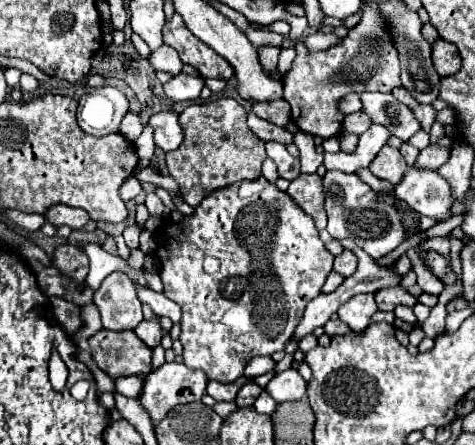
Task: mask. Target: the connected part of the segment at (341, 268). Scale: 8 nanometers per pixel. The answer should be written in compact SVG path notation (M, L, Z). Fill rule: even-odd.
M345 249L341 255L335 257L335 271L337 271L339 275L349 277L349 275L353 275L355 267L357 267L357 259L353 259L353 253L351 253L351 251Z

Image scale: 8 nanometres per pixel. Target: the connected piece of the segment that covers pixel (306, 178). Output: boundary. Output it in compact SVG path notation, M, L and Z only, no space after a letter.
M301 174L290 182L287 193L295 199L305 213L315 219L315 227L321 231L327 227L327 213L323 209L323 183L321 177L311 174Z

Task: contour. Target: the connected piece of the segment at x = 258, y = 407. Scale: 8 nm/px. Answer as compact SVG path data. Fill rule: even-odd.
M265 391L257 397L257 401L253 403L253 407L255 407L255 411L257 413L261 413L261 415L271 415L273 411L275 411L275 399L273 397L269 397Z

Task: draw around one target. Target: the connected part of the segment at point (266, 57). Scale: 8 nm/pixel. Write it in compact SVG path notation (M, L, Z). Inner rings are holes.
M263 47L259 51L259 61L261 61L267 77L273 77L273 71L277 69L277 59L279 59L279 49L277 47Z

